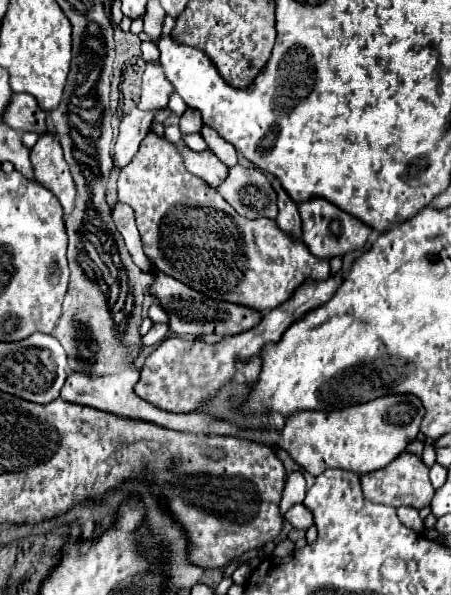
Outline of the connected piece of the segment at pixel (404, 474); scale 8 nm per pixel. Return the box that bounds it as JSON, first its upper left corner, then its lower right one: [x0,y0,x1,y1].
[361,451,431,509]

